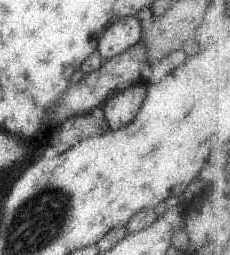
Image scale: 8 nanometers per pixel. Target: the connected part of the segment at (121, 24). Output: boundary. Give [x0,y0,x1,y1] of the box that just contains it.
[96,16,144,60]

